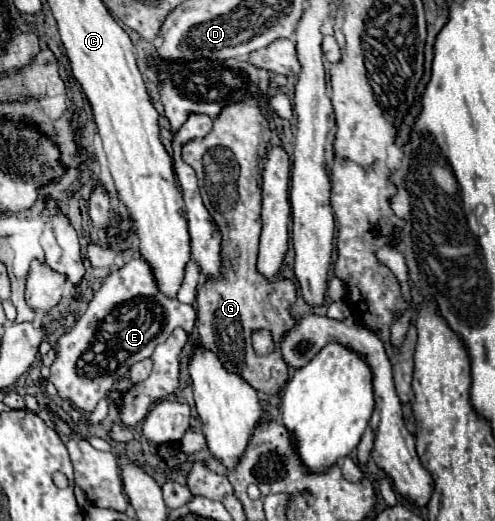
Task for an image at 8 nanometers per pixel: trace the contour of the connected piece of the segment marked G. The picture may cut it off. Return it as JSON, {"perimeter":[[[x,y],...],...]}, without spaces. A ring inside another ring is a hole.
{"perimeter":[[[251,99],[245,103],[227,105],[221,115],[213,121],[213,131],[203,139],[193,139],[183,147],[183,159],[197,171],[199,189],[203,203],[207,211],[213,215],[213,219],[219,225],[219,231],[223,235],[223,277],[221,281],[207,281],[197,291],[197,331],[201,337],[201,345],[205,349],[211,349],[219,361],[223,361],[225,369],[231,369],[231,373],[239,373],[253,389],[273,397],[281,391],[285,381],[289,379],[289,365],[283,361],[283,357],[261,357],[253,351],[251,345],[251,333],[257,329],[267,329],[273,333],[275,345],[279,343],[279,337],[295,325],[295,319],[289,313],[289,305],[297,297],[297,287],[287,281],[279,279],[275,283],[269,283],[259,271],[257,271],[257,249],[259,249],[259,233],[261,233],[261,175],[263,175],[263,159],[267,153],[269,143],[269,125],[267,119],[261,115],[259,99]]]}

